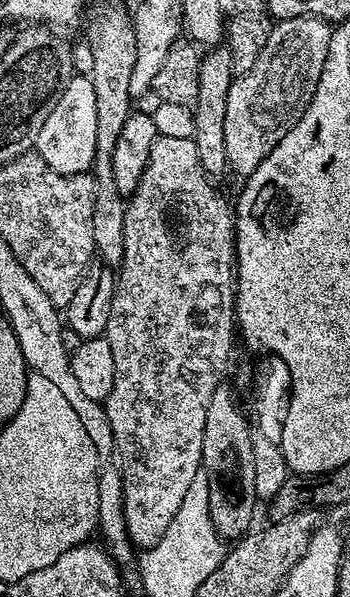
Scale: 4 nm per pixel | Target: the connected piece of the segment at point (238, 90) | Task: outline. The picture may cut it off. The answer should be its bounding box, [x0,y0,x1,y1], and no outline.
[226,16,333,178]

